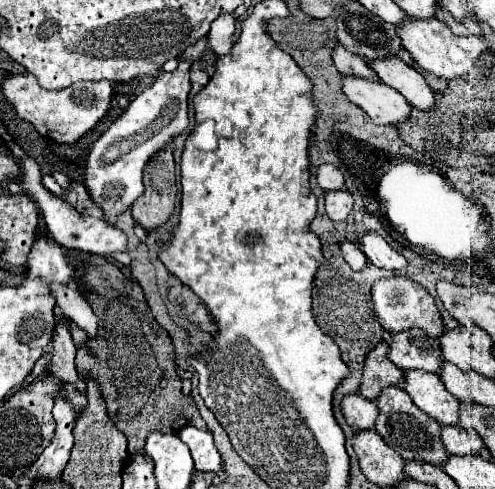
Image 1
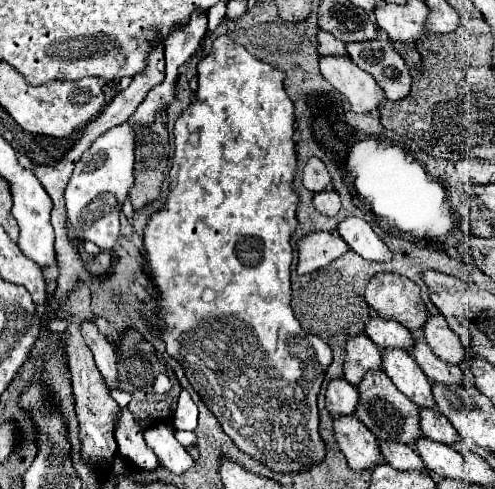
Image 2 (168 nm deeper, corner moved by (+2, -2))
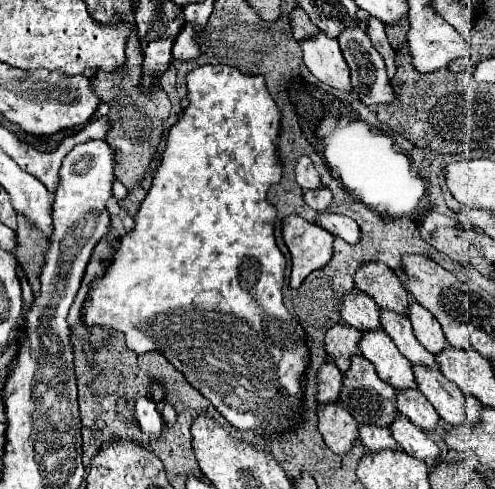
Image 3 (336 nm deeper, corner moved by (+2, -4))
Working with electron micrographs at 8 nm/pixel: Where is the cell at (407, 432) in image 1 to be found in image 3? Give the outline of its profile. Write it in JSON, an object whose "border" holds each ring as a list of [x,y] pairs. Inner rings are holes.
{"border":[[[355,356],[351,360],[351,368],[345,372],[345,384],[341,390],[339,404],[343,404],[359,424],[373,424],[373,426],[389,428],[395,422],[395,418],[399,416],[397,390],[393,386],[389,386],[387,382],[383,382],[377,376],[375,366],[369,360],[365,360],[363,356]]]}

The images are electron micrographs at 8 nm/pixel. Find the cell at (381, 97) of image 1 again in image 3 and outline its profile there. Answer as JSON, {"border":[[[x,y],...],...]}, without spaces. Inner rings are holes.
{"border":[[[321,32],[319,38],[301,42],[301,48],[303,48],[303,62],[315,78],[319,78],[323,84],[329,84],[337,90],[353,92],[351,72],[349,66],[345,64],[337,40],[331,40]]]}

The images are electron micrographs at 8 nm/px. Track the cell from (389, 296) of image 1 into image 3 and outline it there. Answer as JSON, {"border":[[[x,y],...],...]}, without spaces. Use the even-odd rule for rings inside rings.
{"border":[[[365,264],[355,274],[355,286],[377,300],[381,310],[391,310],[407,316],[409,292],[403,288],[399,276],[385,264]]]}

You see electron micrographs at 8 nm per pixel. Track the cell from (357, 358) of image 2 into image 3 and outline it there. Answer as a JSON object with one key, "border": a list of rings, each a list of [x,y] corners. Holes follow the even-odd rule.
{"border":[[[347,324],[333,326],[325,338],[325,350],[327,350],[329,360],[341,372],[347,372],[351,366],[351,358],[361,354],[359,342],[361,342],[361,332],[357,328],[347,326]]]}

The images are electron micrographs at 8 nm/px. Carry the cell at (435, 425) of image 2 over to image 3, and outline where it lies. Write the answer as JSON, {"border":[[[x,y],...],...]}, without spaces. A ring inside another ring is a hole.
{"border":[[[399,390],[397,392],[399,412],[407,416],[421,430],[435,430],[439,424],[439,416],[435,414],[429,400],[419,390]]]}

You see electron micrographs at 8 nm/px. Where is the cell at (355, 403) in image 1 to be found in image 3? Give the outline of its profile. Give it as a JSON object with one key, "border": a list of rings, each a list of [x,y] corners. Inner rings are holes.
{"border":[[[327,362],[319,370],[319,394],[317,394],[317,400],[321,404],[337,402],[339,394],[341,394],[341,388],[343,388],[343,374],[337,370],[337,366],[333,366],[333,362]]]}

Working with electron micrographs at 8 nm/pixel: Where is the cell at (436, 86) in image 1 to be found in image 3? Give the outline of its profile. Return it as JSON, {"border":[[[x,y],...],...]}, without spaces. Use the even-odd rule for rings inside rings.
{"border":[[[405,18],[405,22],[399,24],[401,28],[387,28],[387,38],[391,42],[391,46],[397,50],[401,44],[407,42],[407,32],[409,32],[409,22]]]}

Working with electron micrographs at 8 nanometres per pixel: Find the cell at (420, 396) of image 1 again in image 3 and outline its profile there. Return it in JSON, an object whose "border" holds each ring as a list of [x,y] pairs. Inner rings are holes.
{"border":[[[383,330],[363,334],[359,348],[361,348],[361,354],[375,366],[381,380],[395,386],[397,390],[417,388],[413,366],[397,350],[395,342]]]}

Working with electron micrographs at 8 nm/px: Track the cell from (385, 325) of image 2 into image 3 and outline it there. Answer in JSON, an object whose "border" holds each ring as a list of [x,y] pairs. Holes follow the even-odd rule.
{"border":[[[353,290],[351,294],[345,294],[345,304],[341,312],[343,320],[357,328],[359,332],[371,332],[371,330],[381,330],[379,322],[379,306],[375,304],[373,298],[369,298],[361,290]]]}

